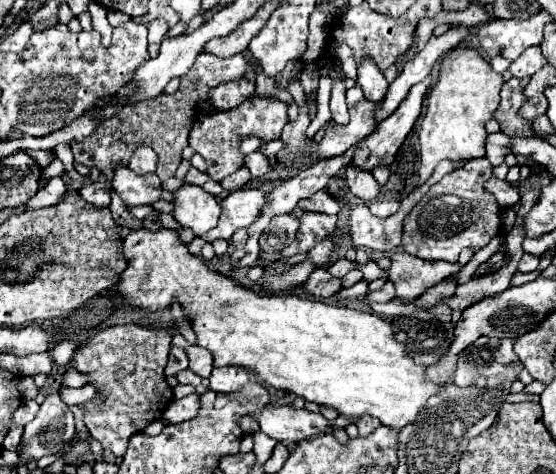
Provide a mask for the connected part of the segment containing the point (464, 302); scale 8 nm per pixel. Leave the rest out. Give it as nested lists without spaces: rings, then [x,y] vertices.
[[[511,251],[511,263],[505,265],[503,269],[499,269],[497,273],[489,273],[481,279],[471,279],[467,283],[463,283],[461,287],[457,287],[455,295],[451,299],[447,299],[445,303],[455,309],[455,311],[465,311],[467,307],[471,307],[473,303],[491,297],[499,291],[505,291],[509,287],[509,281],[513,277],[513,273],[517,271],[517,251]]]

